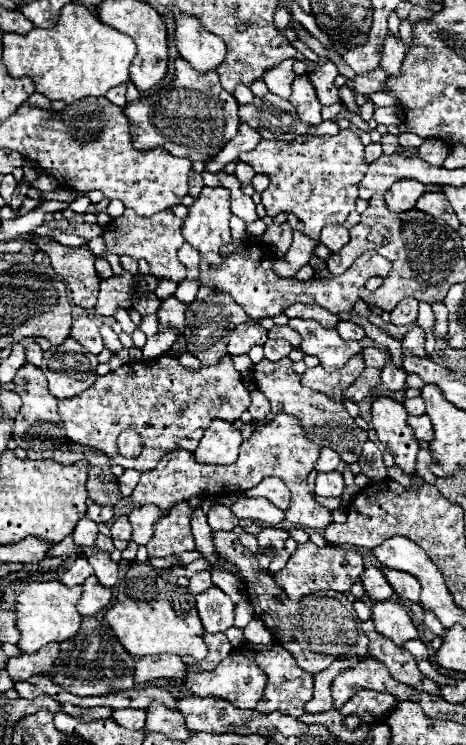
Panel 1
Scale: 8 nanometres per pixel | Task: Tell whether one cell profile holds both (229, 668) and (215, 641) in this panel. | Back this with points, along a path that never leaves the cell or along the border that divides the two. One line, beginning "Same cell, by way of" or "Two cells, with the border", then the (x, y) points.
Two cells, with the border (188, 667), (198, 666), (200, 667), (200, 669), (213, 671), (233, 651), (233, 649)

